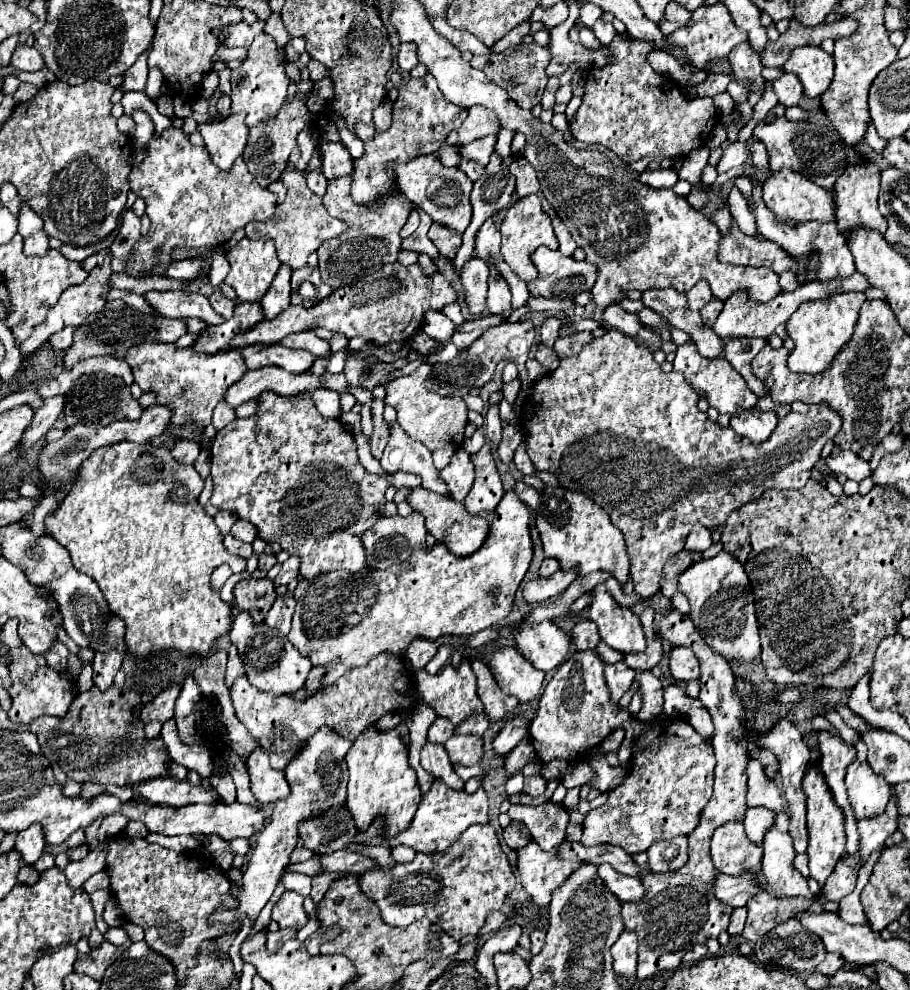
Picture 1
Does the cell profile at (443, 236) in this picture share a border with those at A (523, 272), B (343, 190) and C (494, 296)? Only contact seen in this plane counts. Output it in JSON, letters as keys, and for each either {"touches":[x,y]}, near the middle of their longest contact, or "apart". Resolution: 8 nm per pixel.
{"A":"apart","B":"apart","C":"apart"}

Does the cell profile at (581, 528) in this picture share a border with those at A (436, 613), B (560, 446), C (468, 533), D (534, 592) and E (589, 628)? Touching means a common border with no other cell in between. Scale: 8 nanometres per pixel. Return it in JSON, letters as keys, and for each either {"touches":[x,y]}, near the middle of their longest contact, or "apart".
{"A":{"touches":[521,500]},"B":{"touches":[609,517]},"C":"apart","D":{"touches":[571,568]},"E":"apart"}

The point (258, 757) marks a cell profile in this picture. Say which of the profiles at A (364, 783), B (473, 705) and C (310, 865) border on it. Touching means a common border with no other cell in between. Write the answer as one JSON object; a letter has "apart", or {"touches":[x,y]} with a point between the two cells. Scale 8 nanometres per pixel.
{"A":"apart","B":"apart","C":"apart"}

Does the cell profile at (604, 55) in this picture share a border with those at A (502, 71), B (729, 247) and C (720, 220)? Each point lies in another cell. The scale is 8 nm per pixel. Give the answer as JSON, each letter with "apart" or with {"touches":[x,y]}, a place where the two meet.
{"A":{"touches":[550,61]},"B":"apart","C":"apart"}

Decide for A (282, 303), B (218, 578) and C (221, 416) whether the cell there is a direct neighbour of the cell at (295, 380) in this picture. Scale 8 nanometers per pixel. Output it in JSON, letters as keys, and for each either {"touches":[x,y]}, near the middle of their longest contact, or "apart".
{"A":"apart","B":"apart","C":{"touches":[228,403]}}

